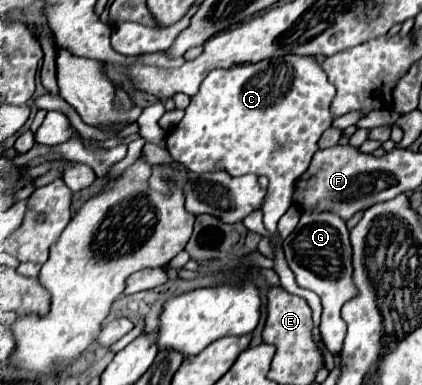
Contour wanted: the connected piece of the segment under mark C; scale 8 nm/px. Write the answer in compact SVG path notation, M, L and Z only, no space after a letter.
M284 55L280 59L264 59L258 63L248 63L248 65L236 65L230 69L214 69L202 83L200 91L190 99L190 105L186 107L186 115L184 119L170 131L170 135L166 137L166 145L168 145L168 153L172 155L174 161L182 163L184 167L188 167L194 173L204 173L204 171L212 171L218 167L224 167L230 175L246 175L246 173L254 173L254 175L266 175L269 179L267 188L267 196L262 204L264 227L270 231L270 235L278 235L278 221L280 217L286 213L286 209L290 207L290 199L292 199L292 191L294 191L294 181L308 169L312 155L318 151L318 139L320 135L332 125L332 113L330 113L330 105L332 99L336 95L336 87L332 87L328 83L328 75L324 73L324 69L320 67L320 63L316 61L316 57L302 57L302 55Z

